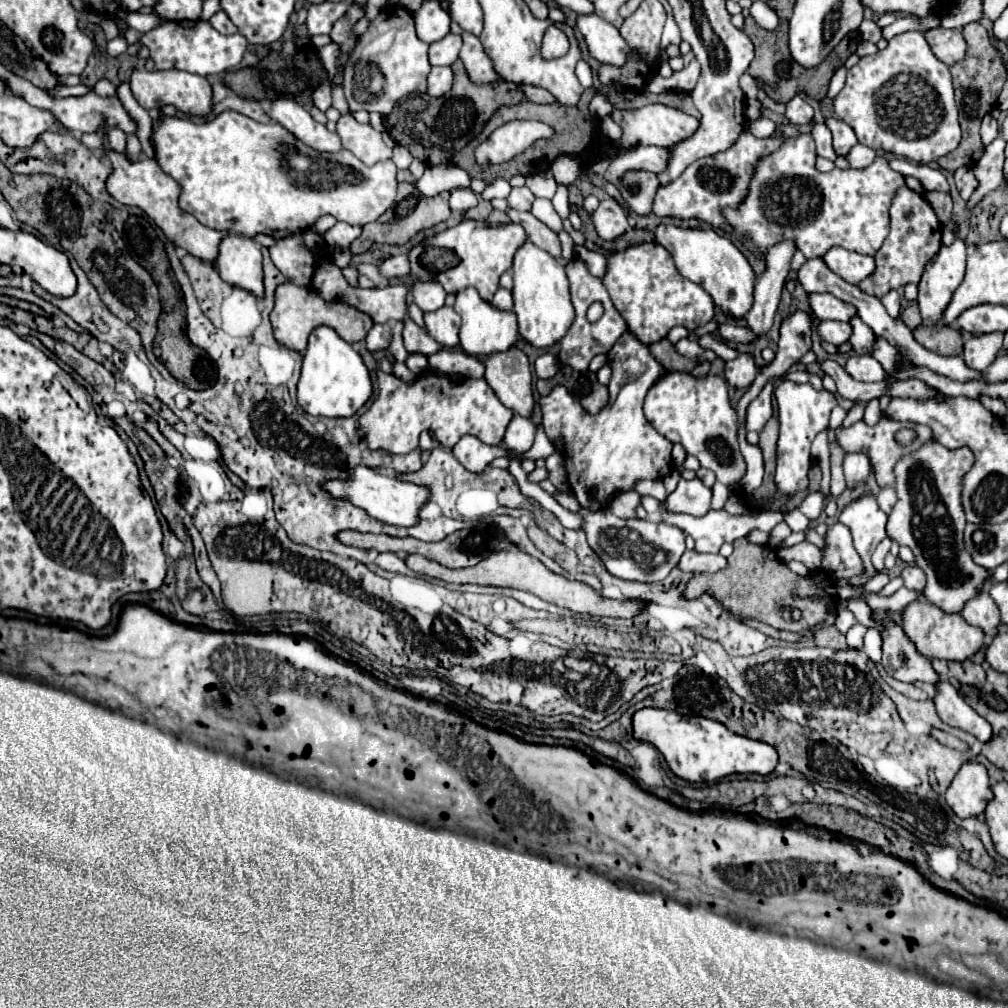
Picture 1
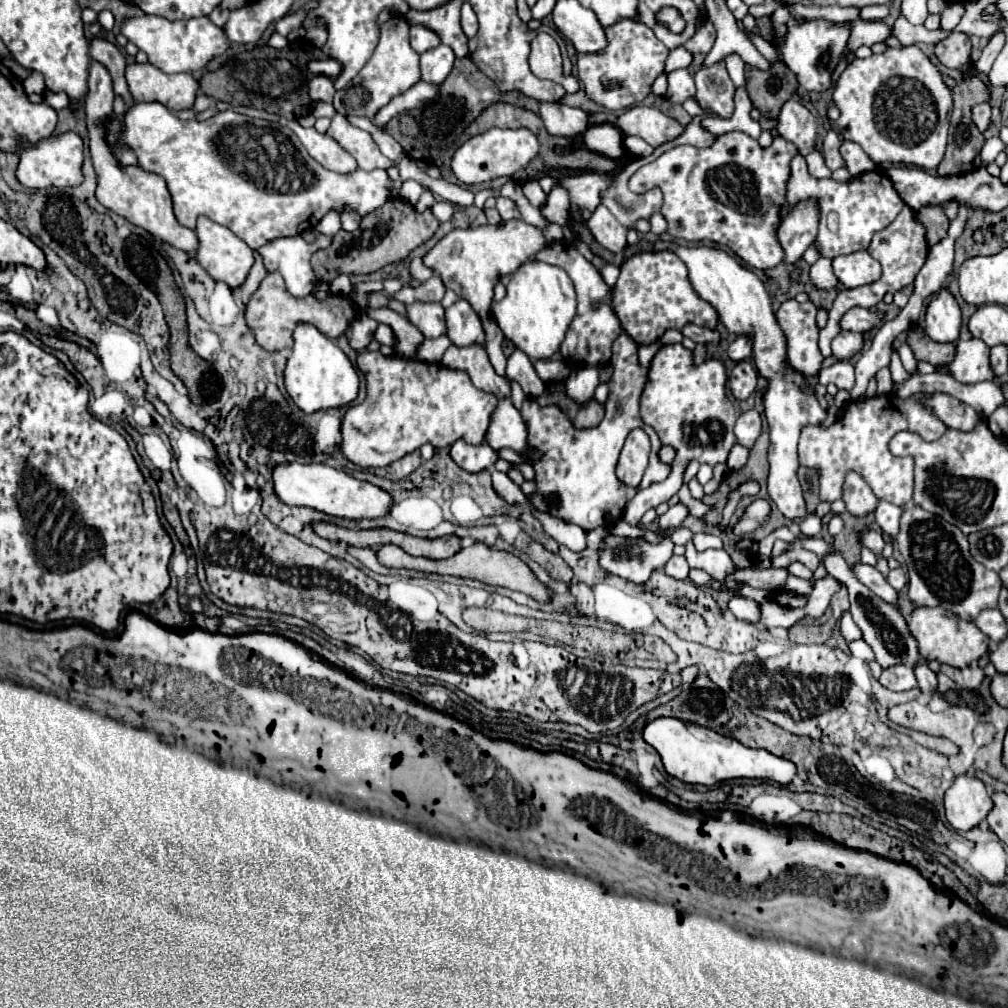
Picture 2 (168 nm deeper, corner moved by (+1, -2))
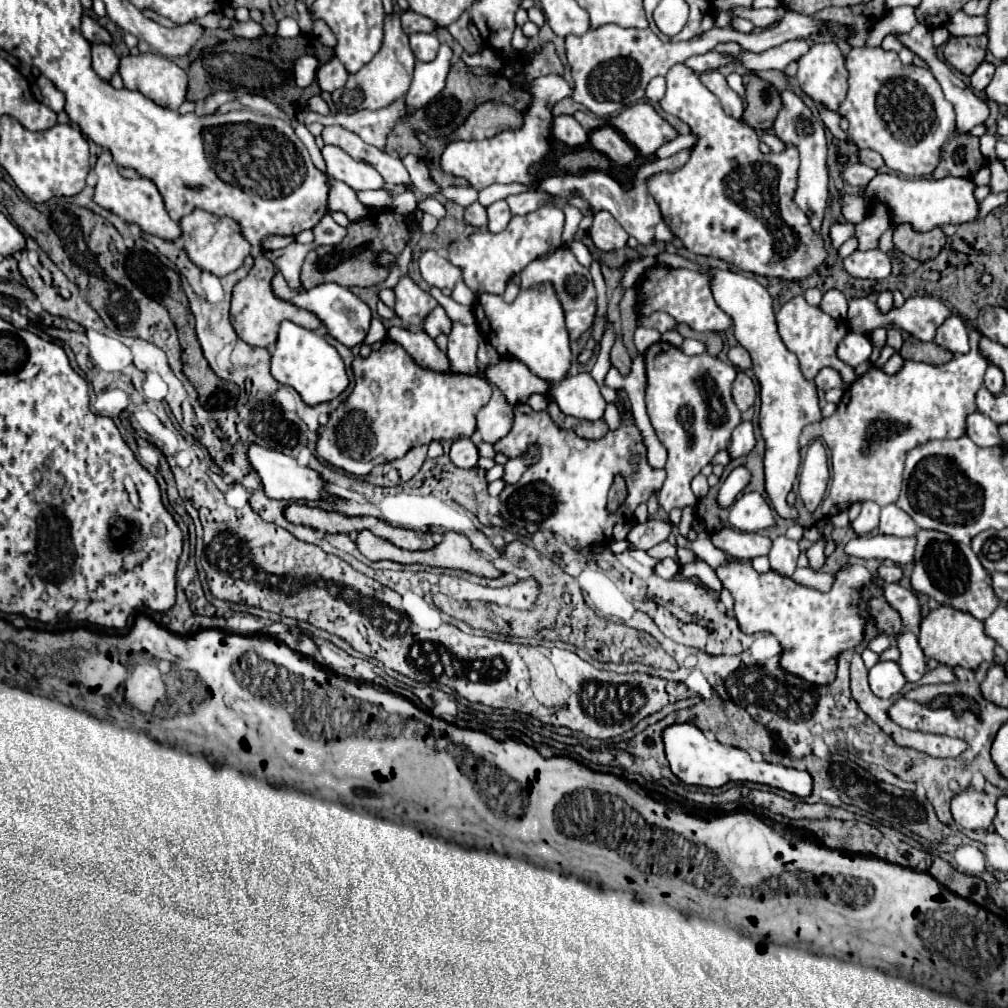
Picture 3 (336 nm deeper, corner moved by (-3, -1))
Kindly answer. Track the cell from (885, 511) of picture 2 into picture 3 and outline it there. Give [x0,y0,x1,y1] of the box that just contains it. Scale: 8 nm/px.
[879,504,919,536]

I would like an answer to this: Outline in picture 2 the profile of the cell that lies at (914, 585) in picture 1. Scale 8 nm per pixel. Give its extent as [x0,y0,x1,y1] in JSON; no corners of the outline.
[887,567,907,591]

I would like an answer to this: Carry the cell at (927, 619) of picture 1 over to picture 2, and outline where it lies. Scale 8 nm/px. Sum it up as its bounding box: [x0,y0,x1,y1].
[909,607,989,667]

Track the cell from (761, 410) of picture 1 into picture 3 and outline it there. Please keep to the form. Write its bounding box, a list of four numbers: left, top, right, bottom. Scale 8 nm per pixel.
[727,422,755,460]

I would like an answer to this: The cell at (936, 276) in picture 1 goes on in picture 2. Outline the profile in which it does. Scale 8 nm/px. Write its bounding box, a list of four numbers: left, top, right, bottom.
[925,287,961,343]

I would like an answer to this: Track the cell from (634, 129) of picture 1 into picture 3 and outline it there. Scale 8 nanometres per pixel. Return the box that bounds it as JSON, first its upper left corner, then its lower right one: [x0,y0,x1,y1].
[605,102,677,158]

